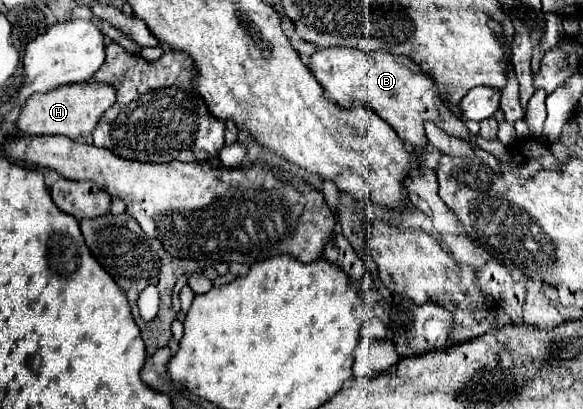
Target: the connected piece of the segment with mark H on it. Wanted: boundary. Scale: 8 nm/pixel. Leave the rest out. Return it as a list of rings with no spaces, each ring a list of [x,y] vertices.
[[[83,82],[83,84],[67,84],[67,88],[55,88],[45,94],[31,96],[17,118],[17,128],[29,136],[67,136],[71,140],[79,140],[89,136],[107,108],[115,104],[115,88],[103,82]]]

